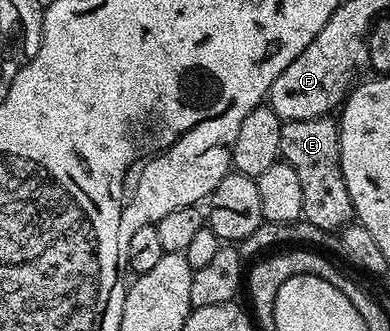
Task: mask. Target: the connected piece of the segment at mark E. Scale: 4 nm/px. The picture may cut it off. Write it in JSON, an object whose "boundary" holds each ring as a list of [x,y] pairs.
{"boundary":[[[331,115],[283,121],[280,125],[280,154],[298,174],[302,186],[303,219],[329,234],[345,227],[354,213],[340,169],[340,130],[337,121]]]}

